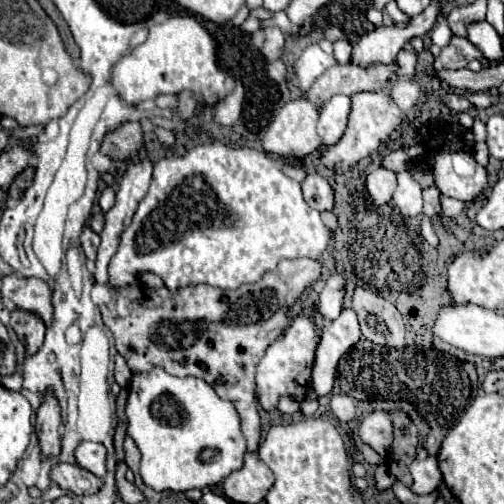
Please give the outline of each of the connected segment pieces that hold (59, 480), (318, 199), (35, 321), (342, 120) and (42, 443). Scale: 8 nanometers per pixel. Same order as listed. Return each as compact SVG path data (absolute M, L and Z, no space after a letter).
M59 463L53 467L53 481L75 495L91 495L103 487L103 481L79 465Z
M307 175L307 179L303 181L303 195L305 201L317 209L317 211L333 211L335 205L335 197L333 197L333 187L327 179L323 179L321 175Z
M19 307L11 311L11 327L15 329L17 337L21 337L25 341L27 355L33 355L41 347L45 331L47 331L47 327L39 315L19 309Z
M337 95L331 97L319 111L319 123L317 123L317 133L323 141L325 147L335 145L341 135L345 133L347 127L347 117L349 117L349 107L351 99L347 95Z
M47 395L37 411L35 419L35 431L39 437L39 447L41 447L41 457L57 457L61 453L61 415L59 415L59 403L55 397Z

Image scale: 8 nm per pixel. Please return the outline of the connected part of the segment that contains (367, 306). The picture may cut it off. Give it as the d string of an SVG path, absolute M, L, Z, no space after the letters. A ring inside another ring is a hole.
M357 287L353 293L353 309L365 339L387 347L387 351L405 349L405 323L393 303Z

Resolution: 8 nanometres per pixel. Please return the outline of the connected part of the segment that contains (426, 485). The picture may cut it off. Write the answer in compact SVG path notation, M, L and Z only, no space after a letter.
M427 457L425 461L415 459L411 465L411 475L413 475L411 491L415 495L429 495L441 483L441 471L437 467L435 457Z

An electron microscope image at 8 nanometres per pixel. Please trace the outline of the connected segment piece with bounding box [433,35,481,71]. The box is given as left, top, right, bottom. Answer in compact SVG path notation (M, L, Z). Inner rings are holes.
M453 35L449 45L443 47L441 55L435 57L433 69L435 71L441 71L441 69L463 69L463 67L467 67L467 63L471 59L481 59L479 49L475 45L471 45L465 37Z

